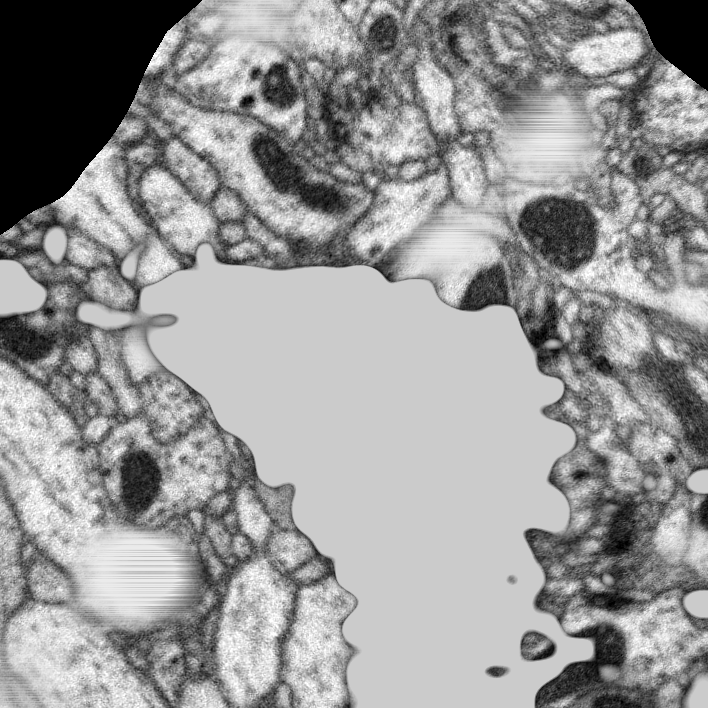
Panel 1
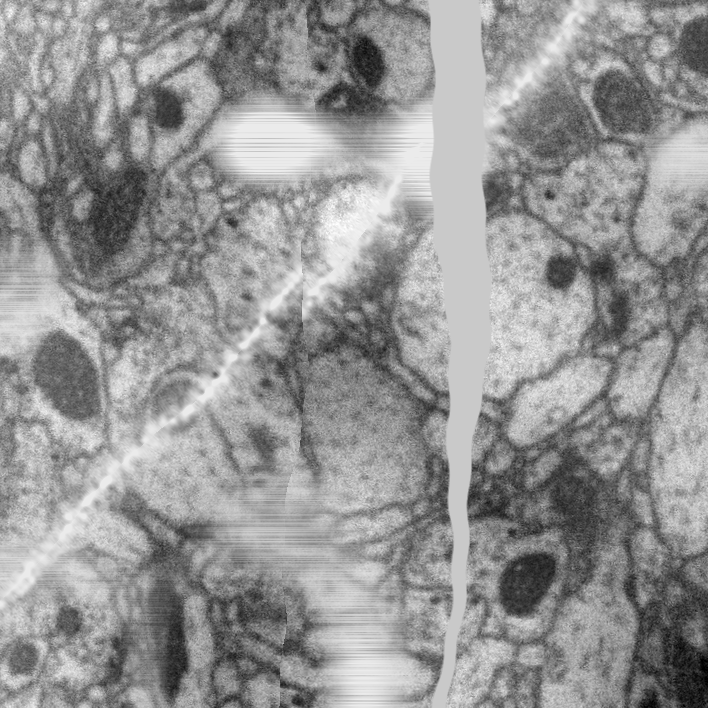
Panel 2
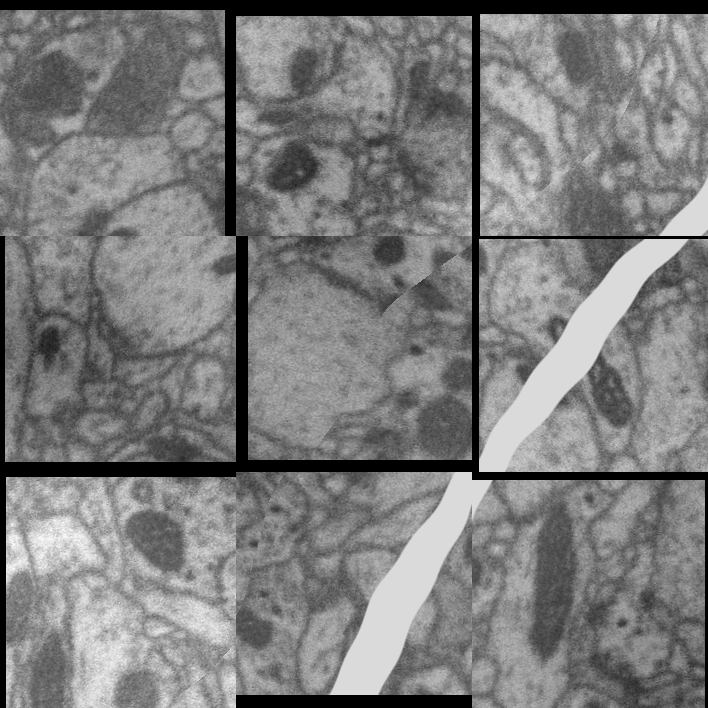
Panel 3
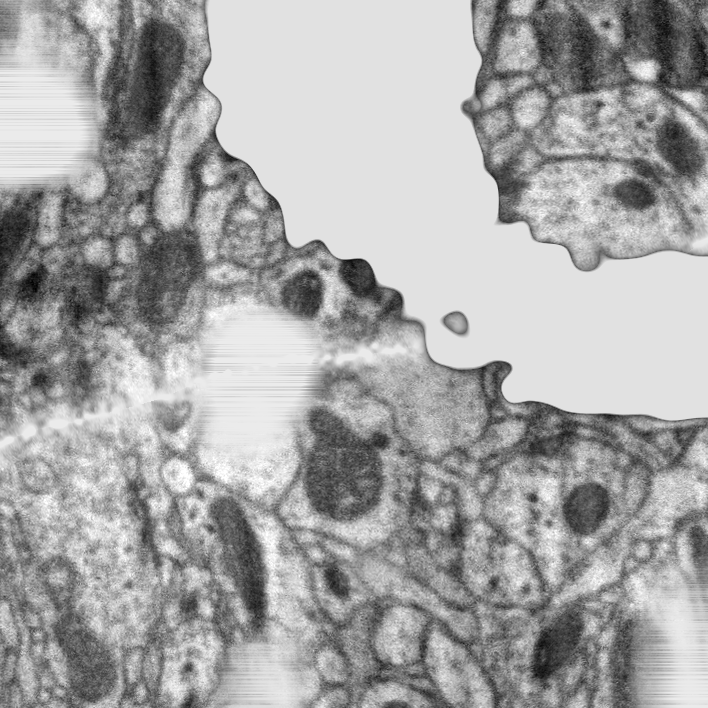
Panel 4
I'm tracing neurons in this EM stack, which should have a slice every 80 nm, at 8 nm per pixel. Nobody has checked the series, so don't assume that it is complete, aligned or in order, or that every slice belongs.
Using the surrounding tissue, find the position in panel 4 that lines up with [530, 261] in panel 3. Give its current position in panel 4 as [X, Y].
[241, 299]

